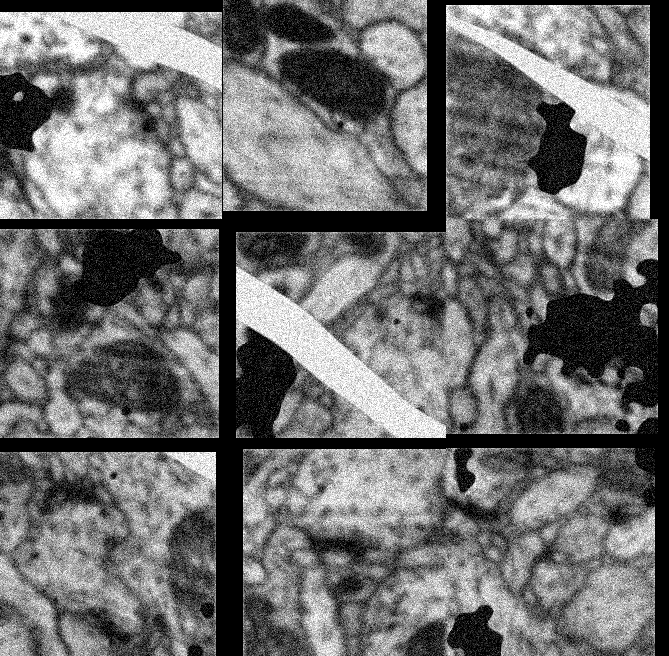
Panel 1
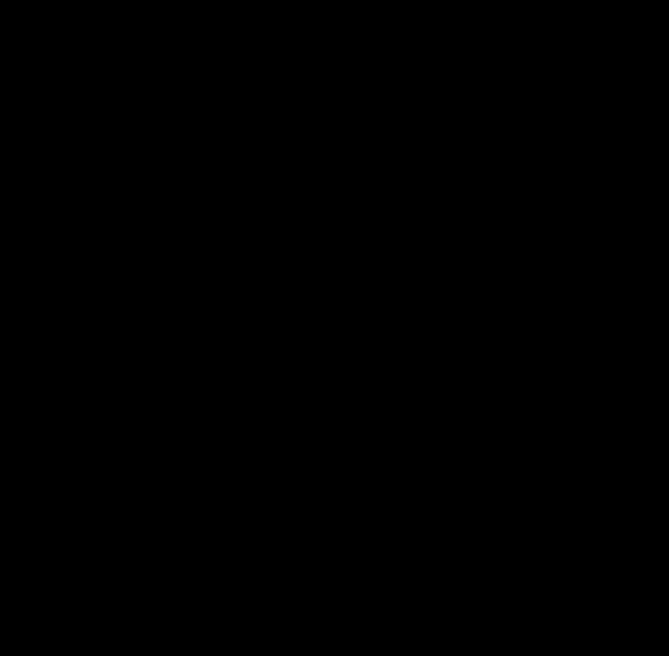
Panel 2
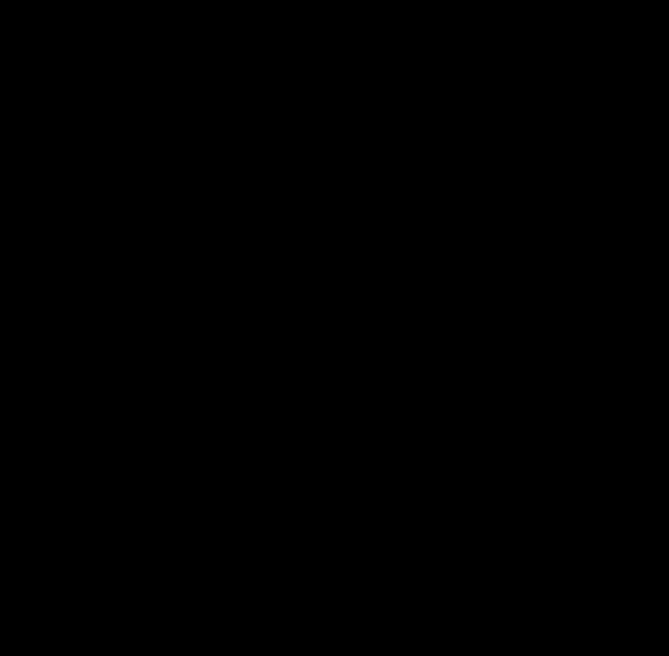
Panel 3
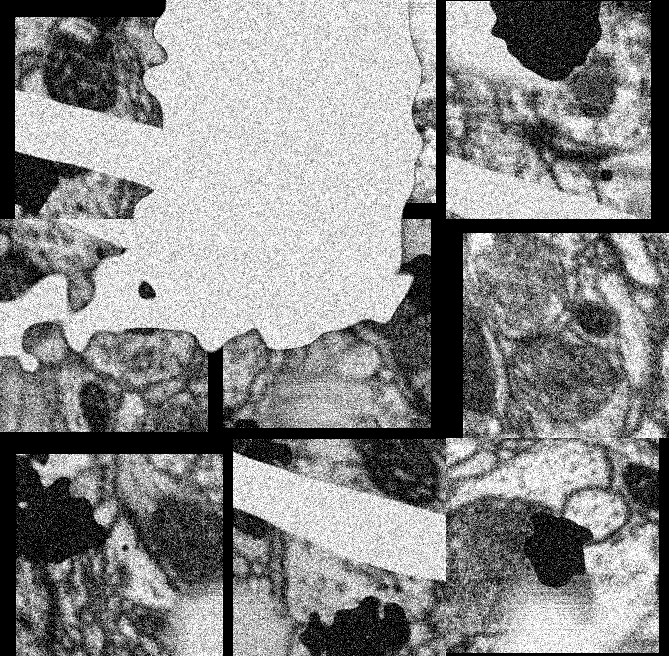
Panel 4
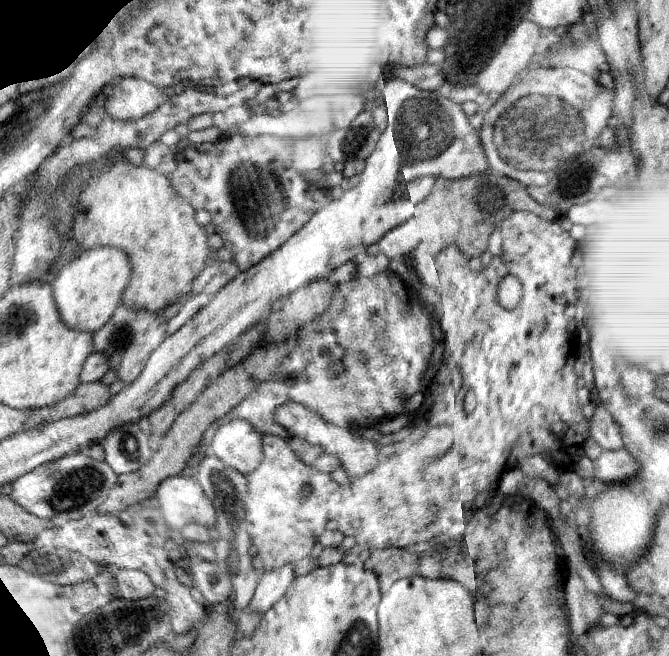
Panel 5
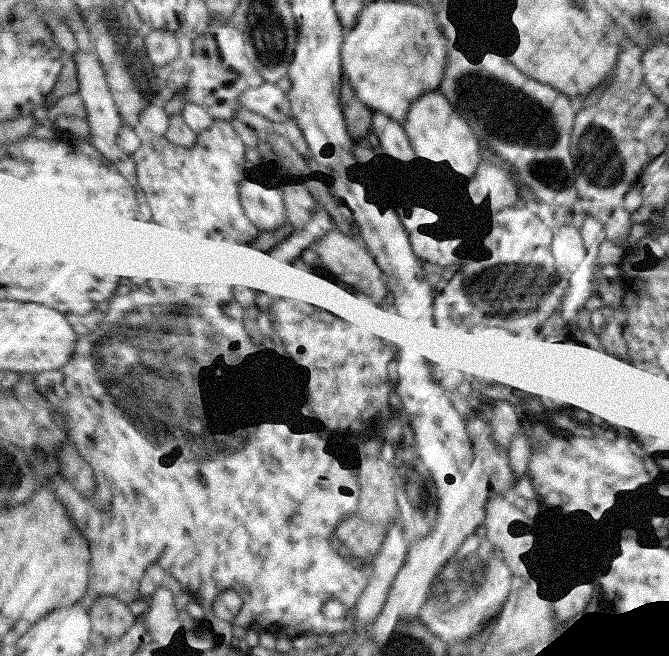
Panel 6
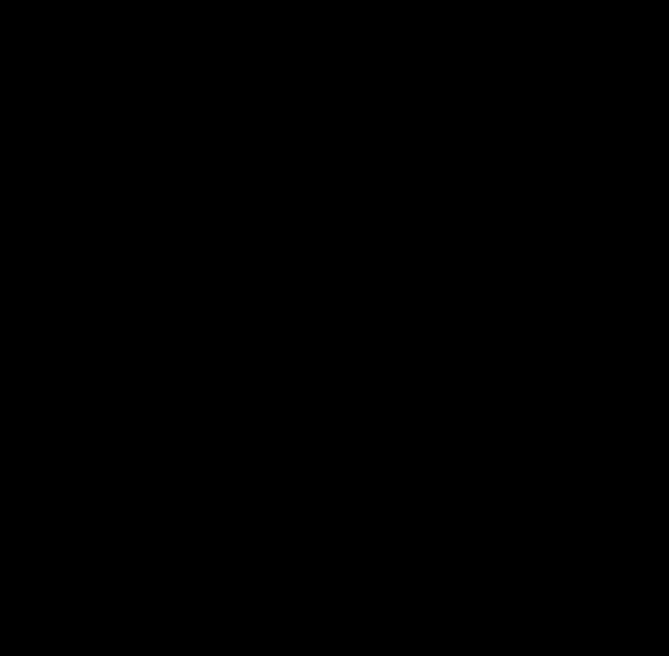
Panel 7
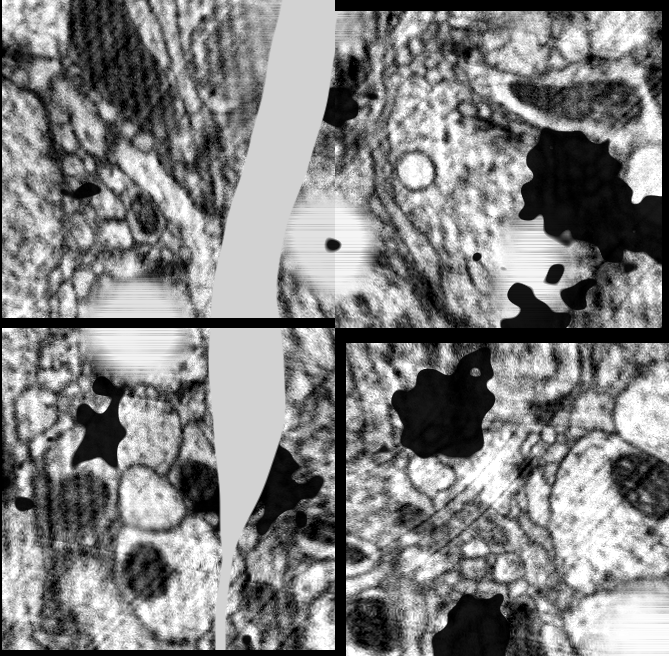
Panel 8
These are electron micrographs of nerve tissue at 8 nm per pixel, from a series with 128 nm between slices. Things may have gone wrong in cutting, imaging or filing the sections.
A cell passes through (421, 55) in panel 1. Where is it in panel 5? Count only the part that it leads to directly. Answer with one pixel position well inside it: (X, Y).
(89, 288)

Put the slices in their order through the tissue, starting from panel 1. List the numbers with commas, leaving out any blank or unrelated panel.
1, 6, 5, 8, 4

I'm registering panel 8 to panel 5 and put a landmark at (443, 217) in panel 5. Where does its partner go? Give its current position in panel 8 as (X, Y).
(327, 177)

